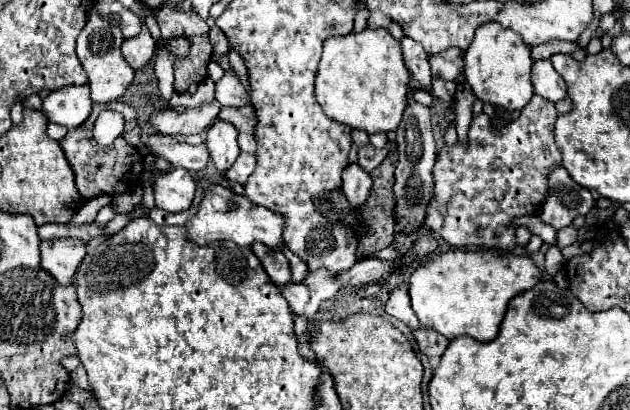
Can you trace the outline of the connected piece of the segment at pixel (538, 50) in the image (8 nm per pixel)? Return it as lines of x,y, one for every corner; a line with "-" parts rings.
549,41
549,43
541,43
537,47
533,47
533,59
551,59
557,53
567,53
573,55
573,59
583,59
585,57
585,49
577,47
575,43
567,43
567,41

